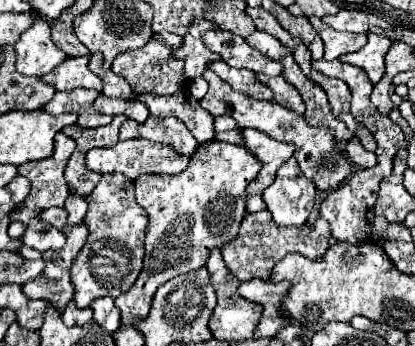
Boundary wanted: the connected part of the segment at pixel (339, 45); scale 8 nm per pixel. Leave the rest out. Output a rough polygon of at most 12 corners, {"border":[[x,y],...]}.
{"border":[[320,18],[310,24],[324,42],[324,60],[356,52],[366,34],[346,34],[328,28]]}

